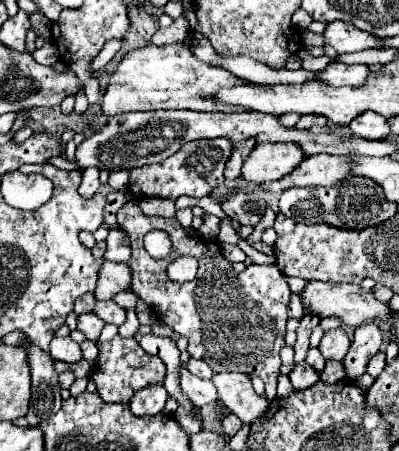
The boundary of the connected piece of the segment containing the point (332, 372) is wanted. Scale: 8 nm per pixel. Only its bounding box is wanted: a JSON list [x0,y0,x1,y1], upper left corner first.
[321,360,347,384]

